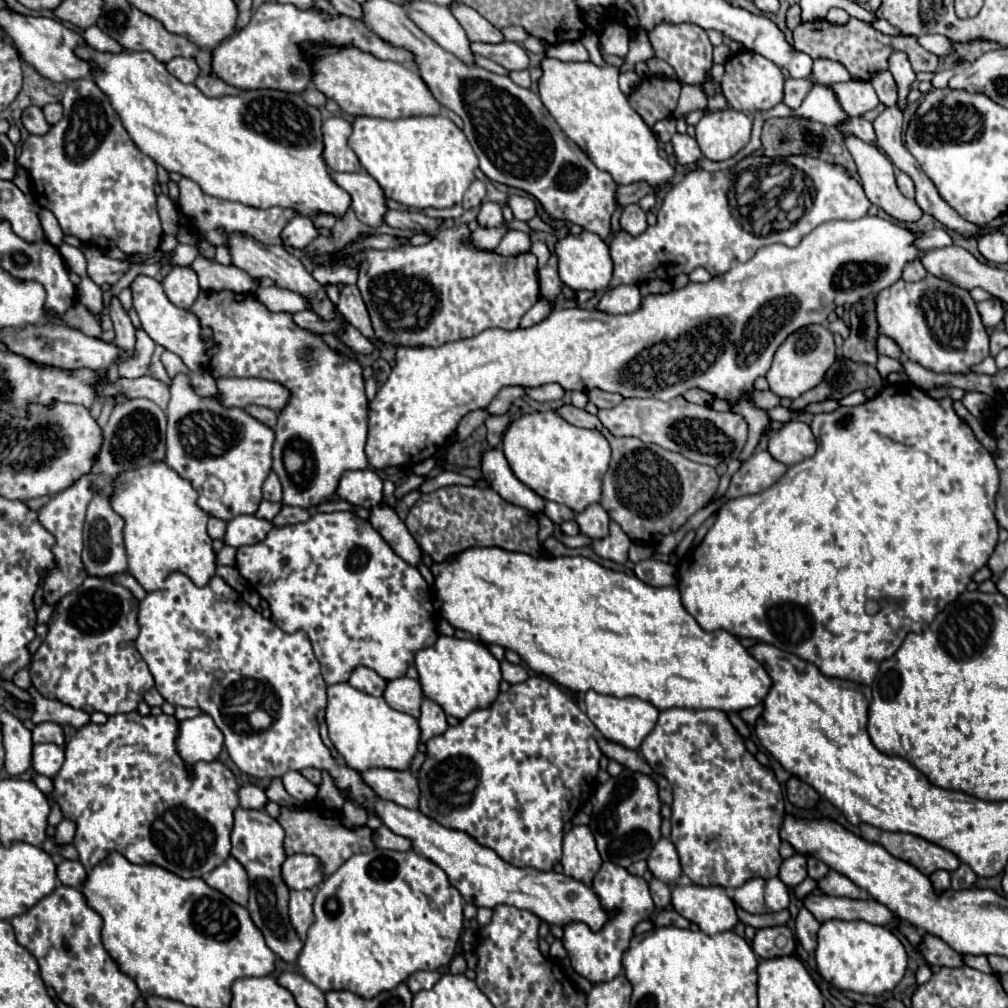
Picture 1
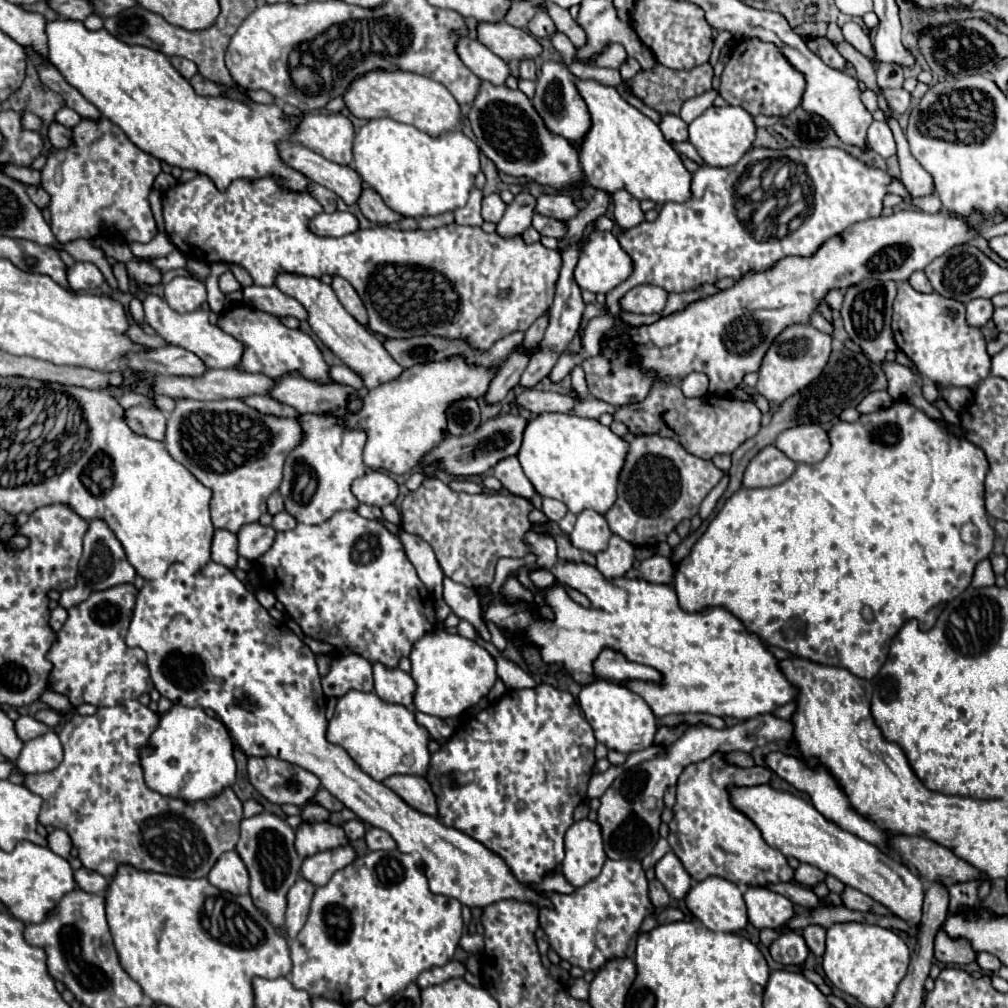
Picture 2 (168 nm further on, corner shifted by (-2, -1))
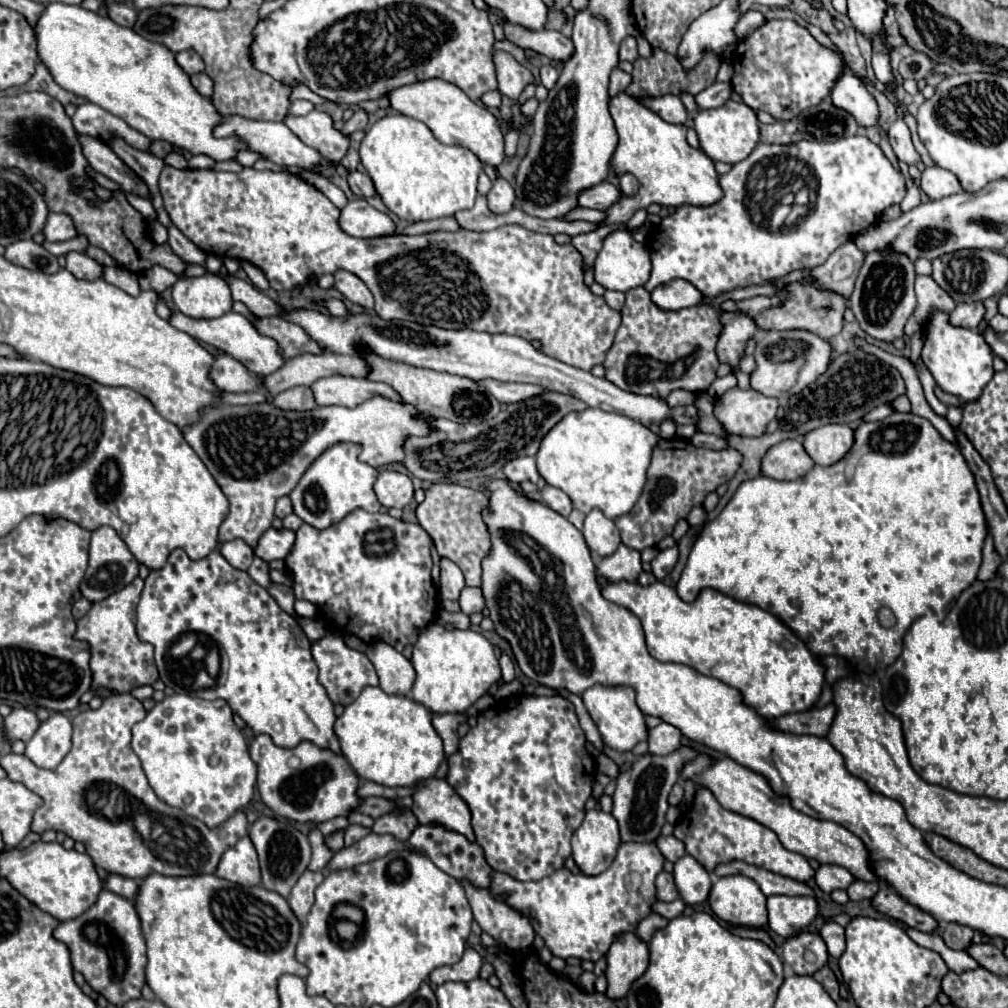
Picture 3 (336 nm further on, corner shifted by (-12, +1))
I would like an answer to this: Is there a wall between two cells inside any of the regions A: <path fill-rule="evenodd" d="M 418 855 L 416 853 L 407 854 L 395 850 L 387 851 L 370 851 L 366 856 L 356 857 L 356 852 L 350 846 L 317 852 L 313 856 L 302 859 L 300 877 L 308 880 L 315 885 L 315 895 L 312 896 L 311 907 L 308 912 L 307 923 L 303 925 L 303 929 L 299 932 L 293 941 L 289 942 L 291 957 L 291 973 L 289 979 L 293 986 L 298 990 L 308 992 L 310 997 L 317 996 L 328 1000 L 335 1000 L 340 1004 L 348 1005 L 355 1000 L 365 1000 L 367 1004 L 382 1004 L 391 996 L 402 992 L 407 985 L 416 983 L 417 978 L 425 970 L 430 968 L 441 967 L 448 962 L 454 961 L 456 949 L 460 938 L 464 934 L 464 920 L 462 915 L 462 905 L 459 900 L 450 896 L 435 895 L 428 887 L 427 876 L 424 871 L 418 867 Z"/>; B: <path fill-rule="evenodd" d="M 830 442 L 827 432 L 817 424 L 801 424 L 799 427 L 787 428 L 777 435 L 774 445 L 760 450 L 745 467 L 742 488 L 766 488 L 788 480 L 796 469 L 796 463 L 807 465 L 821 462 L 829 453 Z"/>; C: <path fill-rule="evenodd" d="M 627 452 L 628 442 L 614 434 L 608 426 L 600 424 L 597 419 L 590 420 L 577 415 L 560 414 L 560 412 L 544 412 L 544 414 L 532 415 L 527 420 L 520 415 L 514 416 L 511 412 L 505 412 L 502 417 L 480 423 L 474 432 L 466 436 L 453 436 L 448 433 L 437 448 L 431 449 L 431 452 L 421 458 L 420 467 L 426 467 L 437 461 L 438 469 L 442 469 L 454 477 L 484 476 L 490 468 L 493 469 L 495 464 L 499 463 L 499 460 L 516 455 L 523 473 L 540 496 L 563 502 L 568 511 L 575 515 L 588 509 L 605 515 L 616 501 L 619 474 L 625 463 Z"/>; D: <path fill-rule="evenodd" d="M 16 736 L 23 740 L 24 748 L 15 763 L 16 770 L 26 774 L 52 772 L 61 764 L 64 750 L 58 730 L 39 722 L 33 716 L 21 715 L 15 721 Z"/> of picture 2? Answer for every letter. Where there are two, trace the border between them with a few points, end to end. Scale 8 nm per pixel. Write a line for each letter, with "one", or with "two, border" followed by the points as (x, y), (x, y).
A: two, border (356, 857), (341, 867), (324, 884), (316, 887)
B: two, border (774, 444), (785, 454), (796, 462)
C: two, border (528, 420), (523, 429), (521, 443), (516, 454)
D: two, border (50, 729), (37, 736), (24, 743)

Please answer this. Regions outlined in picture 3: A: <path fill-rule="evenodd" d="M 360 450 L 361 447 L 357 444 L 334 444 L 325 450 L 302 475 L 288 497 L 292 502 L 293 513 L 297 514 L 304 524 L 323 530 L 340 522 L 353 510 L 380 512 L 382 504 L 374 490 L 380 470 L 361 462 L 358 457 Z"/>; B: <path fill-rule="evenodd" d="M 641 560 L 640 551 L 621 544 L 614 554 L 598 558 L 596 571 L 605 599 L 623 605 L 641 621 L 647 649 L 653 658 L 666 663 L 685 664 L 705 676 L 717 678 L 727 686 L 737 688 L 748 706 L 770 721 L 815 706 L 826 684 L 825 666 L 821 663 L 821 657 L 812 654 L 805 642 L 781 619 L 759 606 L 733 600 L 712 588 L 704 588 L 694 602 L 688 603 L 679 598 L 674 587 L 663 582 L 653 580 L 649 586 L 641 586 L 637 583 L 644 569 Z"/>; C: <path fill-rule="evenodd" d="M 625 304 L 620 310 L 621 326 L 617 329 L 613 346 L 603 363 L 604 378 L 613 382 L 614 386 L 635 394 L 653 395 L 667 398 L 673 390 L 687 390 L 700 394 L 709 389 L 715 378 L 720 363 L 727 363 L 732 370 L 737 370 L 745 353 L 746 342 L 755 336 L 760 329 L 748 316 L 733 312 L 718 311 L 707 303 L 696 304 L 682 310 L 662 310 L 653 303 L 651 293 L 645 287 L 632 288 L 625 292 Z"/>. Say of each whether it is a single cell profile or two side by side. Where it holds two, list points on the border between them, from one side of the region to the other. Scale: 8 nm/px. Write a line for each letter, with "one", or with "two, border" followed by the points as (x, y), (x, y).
A: one
B: two, border (600, 580), (606, 582), (625, 580), (636, 583)
C: two, border (720, 311), (719, 317), (723, 324), (723, 329), (715, 346), (720, 362)

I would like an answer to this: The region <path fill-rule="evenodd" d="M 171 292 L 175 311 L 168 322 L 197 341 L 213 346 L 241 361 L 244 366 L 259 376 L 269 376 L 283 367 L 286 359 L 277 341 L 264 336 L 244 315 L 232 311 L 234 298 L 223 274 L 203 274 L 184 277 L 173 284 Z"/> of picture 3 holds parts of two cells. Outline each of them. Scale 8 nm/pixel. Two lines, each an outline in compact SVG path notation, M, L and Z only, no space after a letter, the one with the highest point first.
M223 274L180 278L170 289L175 310L189 318L220 318L232 311L234 298Z
M175 310L168 322L177 330L193 336L197 341L204 342L204 344L213 346L230 354L233 358L237 358L253 374L264 377L269 376L277 372L286 363L277 341L274 338L260 334L254 323L250 322L241 313L230 311L228 314L220 316L220 318L196 319L189 318L189 316Z

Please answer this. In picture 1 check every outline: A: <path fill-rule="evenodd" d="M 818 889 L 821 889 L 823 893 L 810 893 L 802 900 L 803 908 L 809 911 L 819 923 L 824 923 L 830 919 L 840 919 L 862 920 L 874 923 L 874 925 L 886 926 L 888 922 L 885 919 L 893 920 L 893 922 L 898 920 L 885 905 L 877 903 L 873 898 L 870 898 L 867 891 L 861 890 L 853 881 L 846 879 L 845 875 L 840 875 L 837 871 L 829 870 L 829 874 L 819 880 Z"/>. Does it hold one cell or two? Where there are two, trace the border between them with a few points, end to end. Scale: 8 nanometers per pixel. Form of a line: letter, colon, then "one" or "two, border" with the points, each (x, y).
A: two, border (823, 893), (834, 896), (846, 896), (848, 898), (869, 899)

